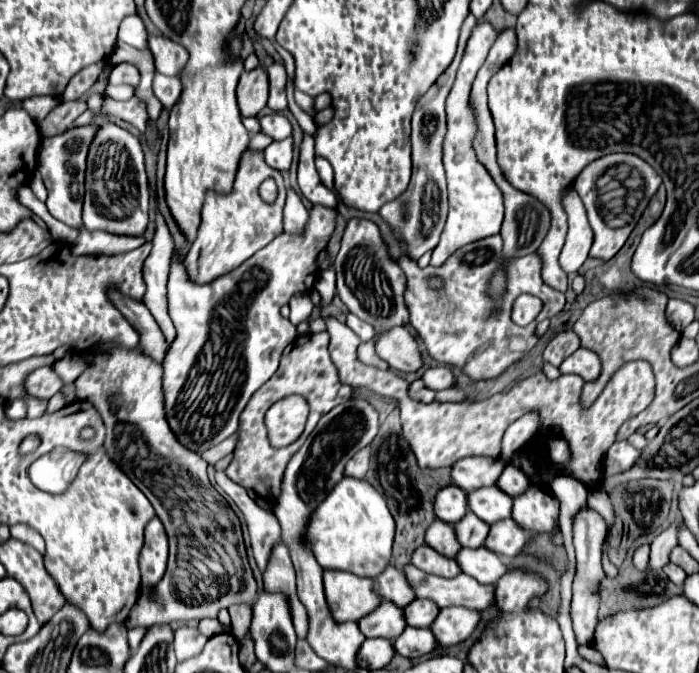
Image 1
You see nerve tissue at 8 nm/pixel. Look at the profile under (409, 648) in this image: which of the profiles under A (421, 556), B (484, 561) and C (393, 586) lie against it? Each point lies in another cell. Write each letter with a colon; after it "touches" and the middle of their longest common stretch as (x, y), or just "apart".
A: apart
B: apart
C: apart

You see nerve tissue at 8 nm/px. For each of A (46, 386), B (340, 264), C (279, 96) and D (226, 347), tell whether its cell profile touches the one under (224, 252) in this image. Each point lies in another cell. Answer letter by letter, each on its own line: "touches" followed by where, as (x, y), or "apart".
A: apart
B: apart
C: apart
D: touches (230, 270)

